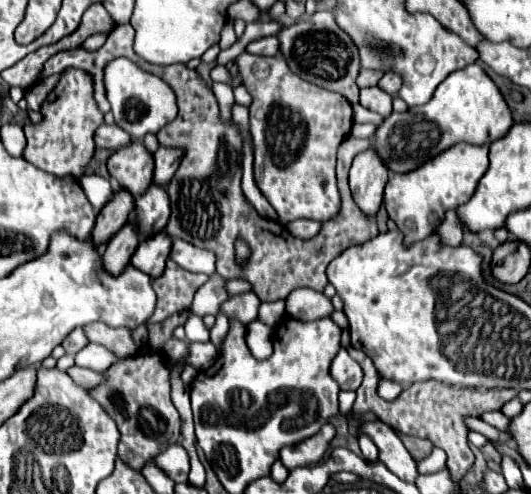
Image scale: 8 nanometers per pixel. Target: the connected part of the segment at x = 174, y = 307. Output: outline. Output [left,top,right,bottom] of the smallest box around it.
[145,259,209,327]

